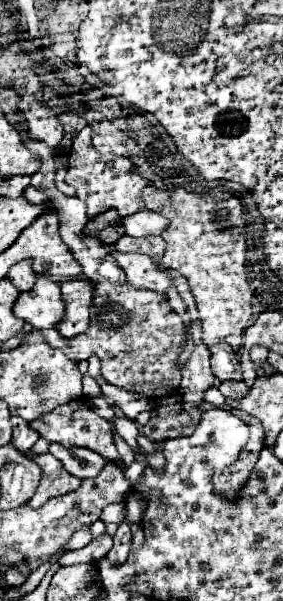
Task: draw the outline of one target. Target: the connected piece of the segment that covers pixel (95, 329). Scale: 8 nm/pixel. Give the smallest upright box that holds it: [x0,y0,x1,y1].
[32,171,186,399]

